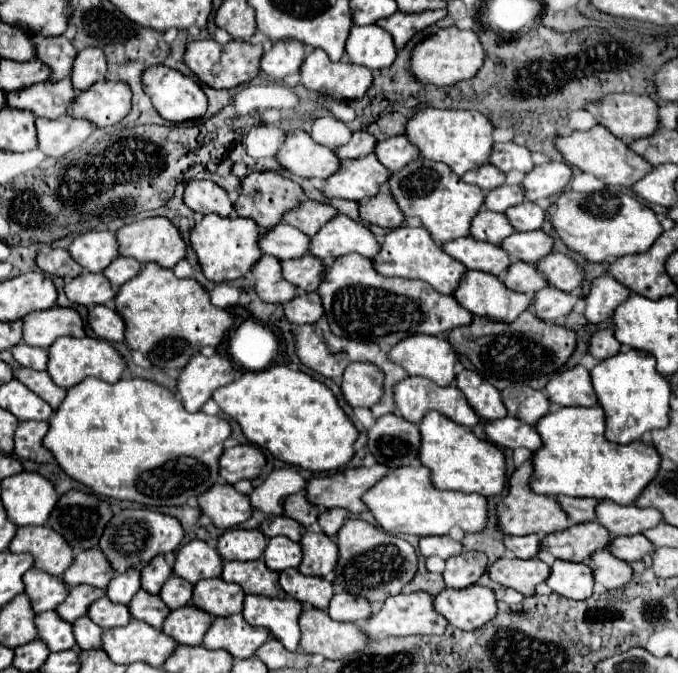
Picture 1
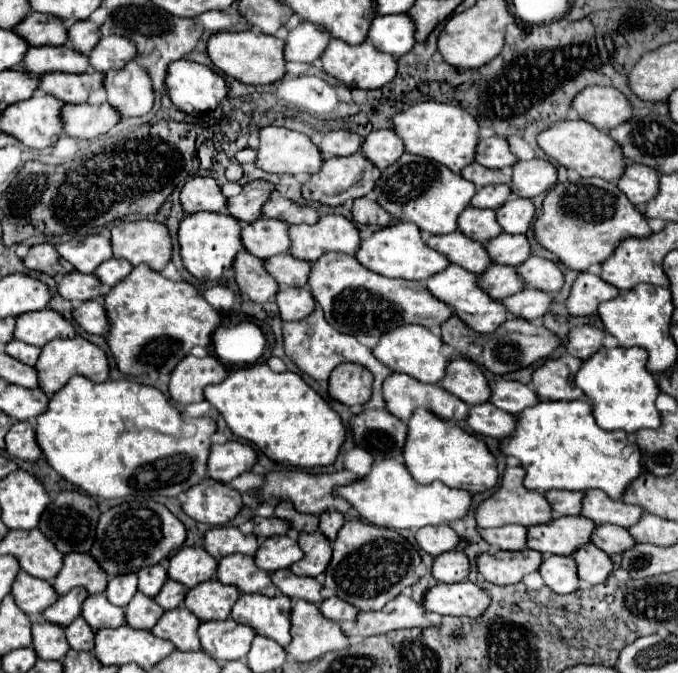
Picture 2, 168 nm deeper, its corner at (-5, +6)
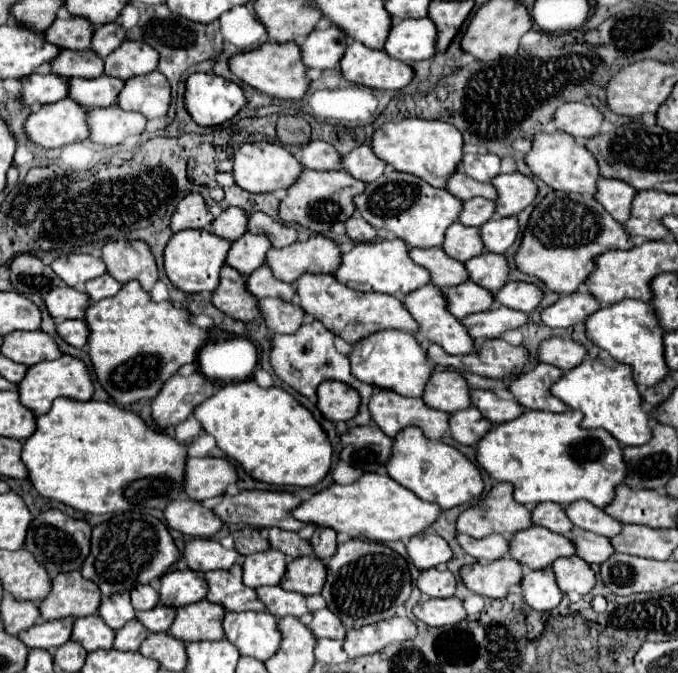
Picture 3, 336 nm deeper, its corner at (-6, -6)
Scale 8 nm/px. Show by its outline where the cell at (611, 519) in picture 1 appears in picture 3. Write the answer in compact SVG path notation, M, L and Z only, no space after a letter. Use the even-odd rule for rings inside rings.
M577 500L569 506L565 506L565 512L575 526L581 526L583 530L589 530L593 534L601 534L607 538L617 536L623 528L623 524L619 520L611 518L605 510L595 508L595 504L591 504L587 500Z

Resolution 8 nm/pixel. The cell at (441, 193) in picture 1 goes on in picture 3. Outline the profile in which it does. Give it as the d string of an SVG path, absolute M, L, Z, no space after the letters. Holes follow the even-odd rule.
M387 170L379 180L369 182L365 192L355 196L355 206L369 224L373 224L377 230L385 228L393 232L411 248L443 246L445 230L459 218L459 212L463 210L463 202L457 196L451 196L451 192L445 188L431 188L431 184L425 180L395 170Z

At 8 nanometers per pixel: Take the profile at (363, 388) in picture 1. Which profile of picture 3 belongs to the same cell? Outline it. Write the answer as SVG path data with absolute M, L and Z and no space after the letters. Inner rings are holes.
M327 380L317 388L317 408L331 422L347 422L359 410L359 392L347 388L347 384L337 380Z

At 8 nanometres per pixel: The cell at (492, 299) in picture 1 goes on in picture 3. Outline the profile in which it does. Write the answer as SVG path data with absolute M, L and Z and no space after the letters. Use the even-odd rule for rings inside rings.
M427 284L427 286L407 294L403 302L421 326L419 332L415 334L415 338L419 342L431 340L431 342L443 346L443 350L449 354L467 354L467 352L471 352L471 348L475 348L475 340L471 340L471 336L467 336L467 328L463 328L463 324L459 324L459 318L455 318L455 316L451 316L451 312L447 312L447 298L443 296L443 288L435 288L435 284Z

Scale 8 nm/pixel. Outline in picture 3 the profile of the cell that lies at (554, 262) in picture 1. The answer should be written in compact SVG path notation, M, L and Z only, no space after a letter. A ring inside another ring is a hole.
M507 282L497 294L495 300L501 306L521 310L521 312L533 312L539 302L543 300L543 290L531 282Z

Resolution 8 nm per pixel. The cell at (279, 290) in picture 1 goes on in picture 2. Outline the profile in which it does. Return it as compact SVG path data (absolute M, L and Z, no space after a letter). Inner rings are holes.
M238 252L232 268L236 272L234 280L240 294L248 296L252 302L264 304L276 296L278 284L274 284L274 280L270 280L262 272L262 262L256 256L250 256L248 252Z

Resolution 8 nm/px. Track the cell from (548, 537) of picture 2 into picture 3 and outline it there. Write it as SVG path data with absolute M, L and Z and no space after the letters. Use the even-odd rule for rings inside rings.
M533 526L513 534L509 554L523 566L539 570L551 566L557 558L573 556L575 544L563 534L555 534L543 526Z

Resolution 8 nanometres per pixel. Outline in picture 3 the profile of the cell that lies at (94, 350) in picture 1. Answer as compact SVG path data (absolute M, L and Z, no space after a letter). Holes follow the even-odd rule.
M63 354L59 360L45 360L27 370L27 376L19 382L19 398L21 404L31 408L37 416L45 414L51 408L51 402L59 396L75 398L75 400L91 400L93 398L93 380L89 368L83 360Z

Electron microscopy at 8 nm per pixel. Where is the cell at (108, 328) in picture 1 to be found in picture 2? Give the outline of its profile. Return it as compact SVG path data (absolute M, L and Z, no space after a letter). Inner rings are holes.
M96 300L76 304L72 308L72 318L88 334L98 334L98 336L106 334L106 328L108 328L106 312L104 312L102 304Z

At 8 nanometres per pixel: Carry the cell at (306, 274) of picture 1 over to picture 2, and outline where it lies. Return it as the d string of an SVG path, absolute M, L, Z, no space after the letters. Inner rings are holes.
M278 254L264 260L264 270L280 286L306 286L306 276L310 274L310 262L294 260L290 254Z

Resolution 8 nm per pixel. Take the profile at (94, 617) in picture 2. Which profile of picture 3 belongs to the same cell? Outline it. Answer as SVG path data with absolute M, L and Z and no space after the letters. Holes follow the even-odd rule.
M85 616L85 618L77 618L73 624L73 634L71 640L79 642L87 652L99 650L99 648L113 648L113 640L115 640L115 630L107 628L107 624L103 624L101 616Z

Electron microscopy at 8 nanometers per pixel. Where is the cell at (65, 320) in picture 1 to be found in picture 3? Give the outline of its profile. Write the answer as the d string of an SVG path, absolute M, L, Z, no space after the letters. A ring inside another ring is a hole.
M33 330L33 332L7 334L1 354L15 360L15 362L33 366L43 360L55 360L63 352L59 350L59 346L51 334L47 334L43 330Z

